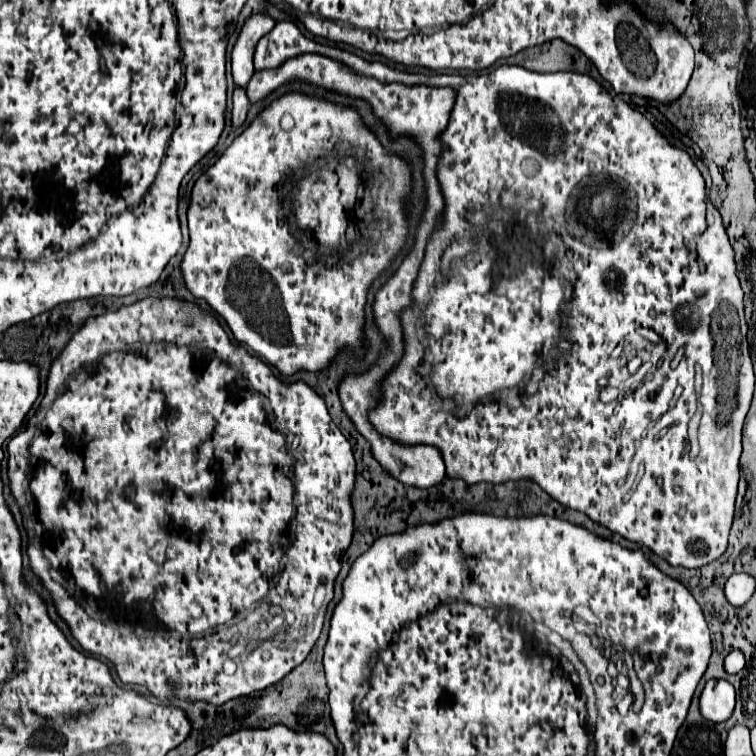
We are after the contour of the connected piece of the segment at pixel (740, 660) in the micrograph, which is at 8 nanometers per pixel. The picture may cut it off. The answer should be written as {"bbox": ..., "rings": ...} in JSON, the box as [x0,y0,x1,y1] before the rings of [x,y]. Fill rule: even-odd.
{"bbox":[725,649,745,675],"rings":[[[737,649],[731,651],[731,653],[725,657],[725,671],[731,673],[731,675],[739,673],[739,671],[743,669],[743,665],[745,665],[745,657],[743,657],[743,653],[737,651]]]}

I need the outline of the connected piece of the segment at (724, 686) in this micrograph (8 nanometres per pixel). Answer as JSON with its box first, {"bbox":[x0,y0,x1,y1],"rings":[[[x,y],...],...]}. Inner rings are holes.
{"bbox":[699,679,735,723],"rings":[[[725,679],[707,681],[707,685],[699,697],[701,715],[711,723],[723,723],[731,717],[733,707],[735,707],[733,685]]]}

